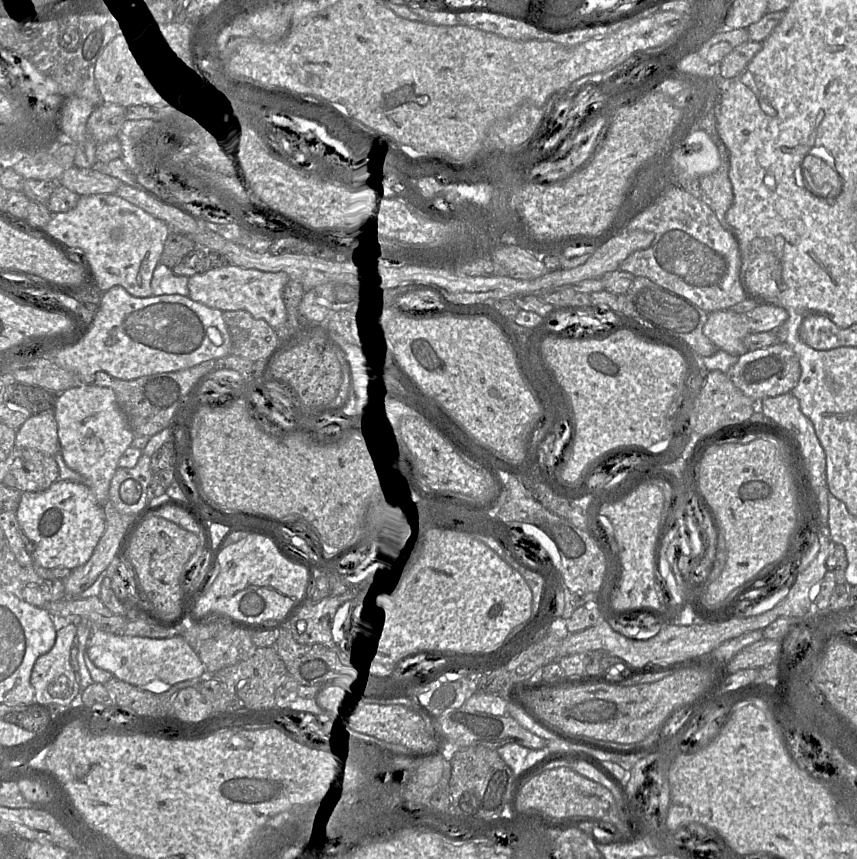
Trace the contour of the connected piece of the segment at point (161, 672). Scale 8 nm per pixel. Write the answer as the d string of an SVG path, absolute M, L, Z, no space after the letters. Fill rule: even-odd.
M93 630L87 644L87 654L95 666L133 686L143 686L156 681L175 685L190 679L203 680L211 677L207 675L214 674L207 673L206 666L194 646L182 636L152 639Z

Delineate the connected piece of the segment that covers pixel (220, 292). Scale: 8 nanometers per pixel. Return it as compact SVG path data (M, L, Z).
M229 264L189 277L188 297L222 312L245 310L255 319L264 320L272 328L277 328L287 321L283 290L289 280L289 276L284 272L263 272Z

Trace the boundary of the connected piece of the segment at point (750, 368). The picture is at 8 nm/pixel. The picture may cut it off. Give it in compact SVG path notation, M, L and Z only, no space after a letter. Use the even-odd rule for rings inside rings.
M777 342L740 355L738 361L725 374L744 395L754 400L754 412L762 412L761 401L764 398L788 393L797 385L801 368L793 349L784 342Z

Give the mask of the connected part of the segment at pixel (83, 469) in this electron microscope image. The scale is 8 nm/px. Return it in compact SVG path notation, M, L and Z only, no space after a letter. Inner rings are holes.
M90 384L57 394L54 417L60 452L67 466L84 478L84 483L103 506L109 501L110 482L118 468L118 461L132 445L134 433L112 389Z

